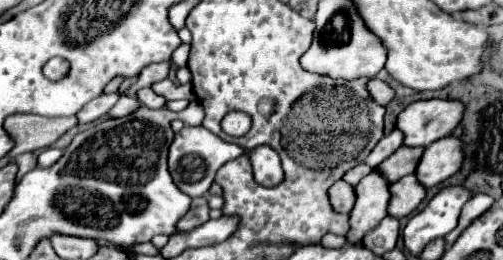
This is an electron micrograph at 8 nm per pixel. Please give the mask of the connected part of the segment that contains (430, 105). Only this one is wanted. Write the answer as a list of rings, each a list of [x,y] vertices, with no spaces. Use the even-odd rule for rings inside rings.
[[[429,99],[415,101],[399,113],[397,127],[405,133],[405,145],[427,147],[437,139],[451,135],[463,119],[463,105],[459,101]]]

